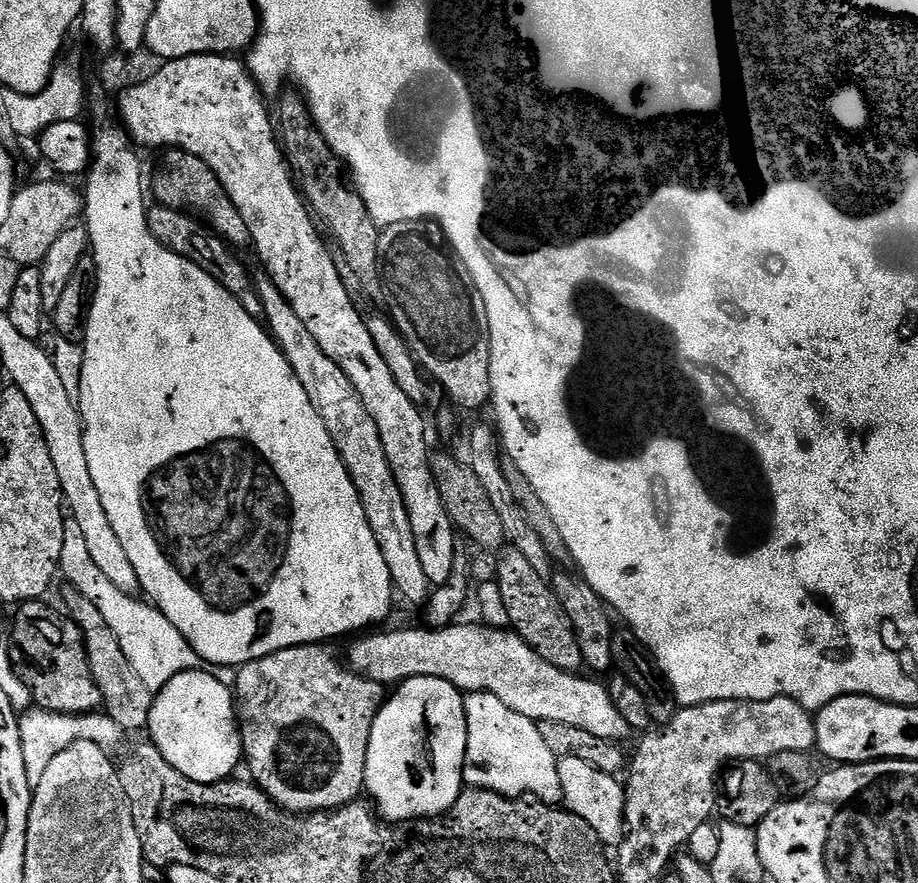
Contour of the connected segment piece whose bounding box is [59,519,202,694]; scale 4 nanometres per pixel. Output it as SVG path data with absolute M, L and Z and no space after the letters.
M71 519L64 526L59 575L65 576L71 587L98 606L102 618L106 618L110 630L114 630L118 637L122 654L126 654L130 666L134 666L138 678L150 686L152 693L164 688L170 678L183 672L195 672L201 667L200 655L192 649L190 642L186 642L186 638L182 638L178 626L174 626L170 618L163 616L151 603L118 590L118 586L114 586L114 582L110 582L110 578L106 578L106 574L94 566L94 558L90 558L90 550L86 547L86 537L78 527L78 522Z

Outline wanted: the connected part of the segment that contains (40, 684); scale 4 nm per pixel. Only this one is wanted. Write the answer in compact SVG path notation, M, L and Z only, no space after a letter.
M39 600L21 604L15 612L16 617L12 620L12 644L10 643L12 665L16 667L18 678L26 682L33 705L45 708L47 712L67 716L86 716L95 713L102 705L102 690L98 690L98 682L94 682L94 674L90 674L90 658L86 658L86 646L79 626L67 615L59 616L48 602Z

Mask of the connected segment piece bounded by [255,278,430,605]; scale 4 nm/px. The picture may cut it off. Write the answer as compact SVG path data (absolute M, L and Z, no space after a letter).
M267 278L257 279L255 285L264 311L263 321L282 350L282 354L290 362L298 382L302 382L302 390L306 390L306 395L310 397L314 410L318 410L318 418L322 418L326 430L330 430L330 438L358 490L362 510L366 510L366 522L370 522L370 530L374 530L378 550L382 550L382 558L386 558L386 570L390 570L393 589L398 593L399 599L401 596L406 603L423 605L430 595L430 585L426 578L426 570L422 570L422 562L418 558L418 546L414 542L414 530L410 526L410 514L406 510L406 502L402 502L402 490L398 490L394 470L390 470L390 462L386 462L386 450L382 450L382 438L378 438L378 426L374 426L374 418L370 418L366 406L362 406L362 398L358 398L358 390L354 390L354 382L350 382L342 366L338 366L338 362L334 362L334 358L330 358L326 350L318 346L314 334L310 334L302 318L294 314L294 306L290 306L282 290L278 290L278 286L274 286L274 282Z

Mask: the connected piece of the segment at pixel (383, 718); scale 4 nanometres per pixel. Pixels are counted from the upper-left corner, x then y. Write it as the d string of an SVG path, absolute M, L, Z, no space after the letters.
M410 678L393 692L378 710L370 730L364 775L367 795L372 795L371 803L389 824L443 816L465 787L464 696L442 678Z

